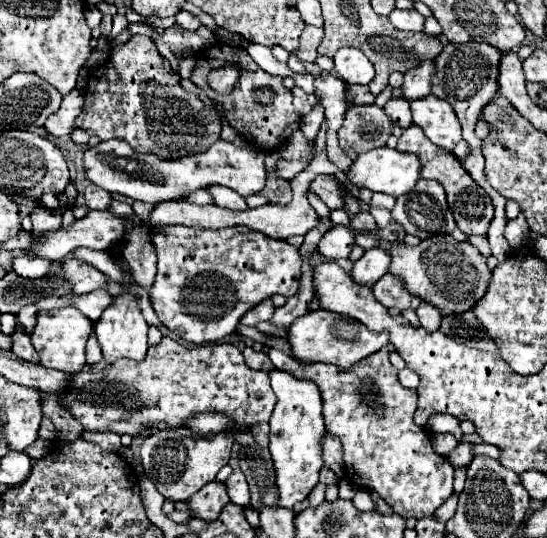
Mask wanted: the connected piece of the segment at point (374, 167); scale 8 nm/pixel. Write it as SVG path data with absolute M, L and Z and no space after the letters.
M379 148L379 150L369 150L369 152L363 152L359 154L351 168L347 170L347 180L357 186L357 188L367 188L371 192L385 192L385 194L391 194L391 196L401 196L401 194L407 194L409 190L413 190L415 182L419 180L419 158L415 158L413 154L403 154L399 150L393 150L393 148Z

